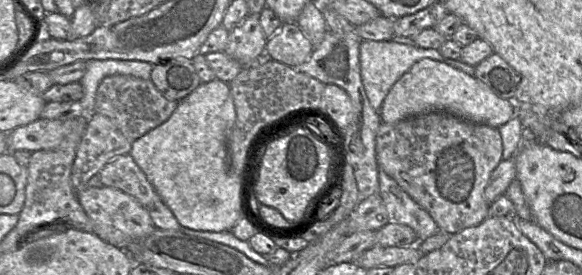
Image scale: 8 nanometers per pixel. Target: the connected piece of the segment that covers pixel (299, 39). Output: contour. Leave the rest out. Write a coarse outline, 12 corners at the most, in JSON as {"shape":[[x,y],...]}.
{"shape":[[296,22],[267,40],[267,58],[296,68],[313,45]]}

